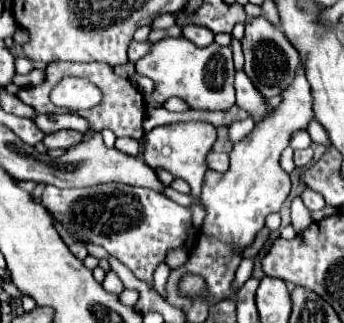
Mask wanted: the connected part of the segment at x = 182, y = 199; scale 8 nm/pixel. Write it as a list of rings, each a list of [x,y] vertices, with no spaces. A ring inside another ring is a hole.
[[[168,187],[164,193],[166,193],[172,201],[176,201],[176,203],[180,203],[180,205],[186,205],[186,207],[190,207],[190,203],[196,203],[196,197],[192,197],[192,195],[182,195],[182,193],[174,191],[172,187]]]

